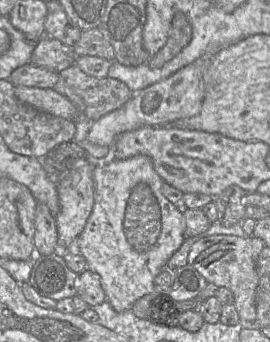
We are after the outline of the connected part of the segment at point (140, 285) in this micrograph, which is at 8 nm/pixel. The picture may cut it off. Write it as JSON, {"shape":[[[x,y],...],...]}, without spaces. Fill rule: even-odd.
{"shape":[[[136,155],[127,159],[119,160],[110,156],[110,158],[102,163],[95,163],[93,171],[94,181],[94,204],[90,216],[82,233],[75,241],[75,250],[82,254],[86,260],[86,269],[100,276],[101,285],[106,295],[106,301],[117,312],[130,310],[139,298],[151,293],[155,289],[155,278],[163,270],[171,256],[180,248],[185,239],[185,220],[183,216],[182,206],[171,203],[162,193],[162,185],[164,181],[157,174],[153,167],[152,160],[146,155]]]}

